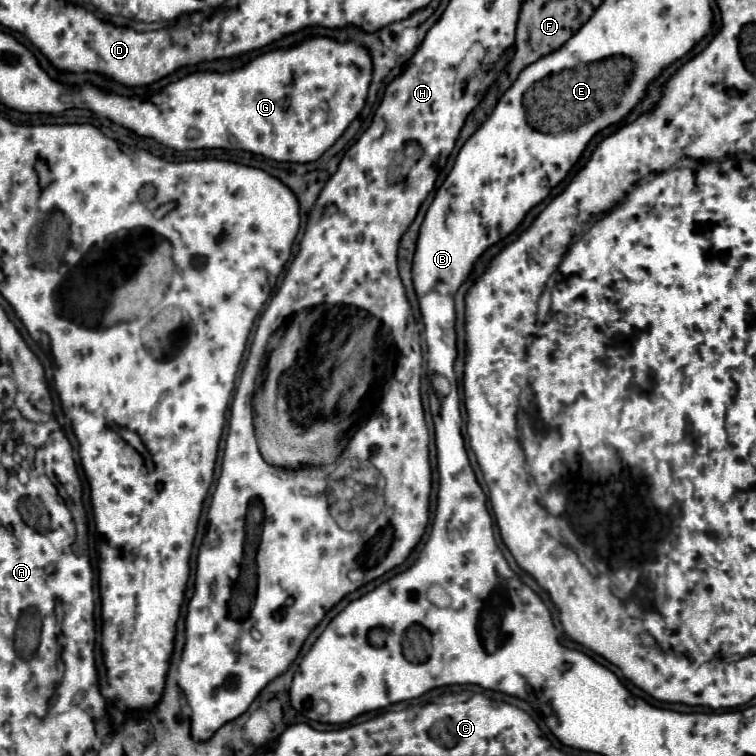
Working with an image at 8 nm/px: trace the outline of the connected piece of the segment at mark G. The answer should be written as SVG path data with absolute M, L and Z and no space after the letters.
M313 36L301 40L291 48L263 52L247 66L237 70L187 74L185 78L167 84L151 96L119 96L103 92L87 82L83 86L83 100L95 114L105 116L111 122L125 126L139 136L153 138L159 144L175 150L247 150L277 162L313 162L337 142L337 138L347 130L347 126L365 106L371 72L373 60L365 46L359 46L355 42L339 42L327 36Z

